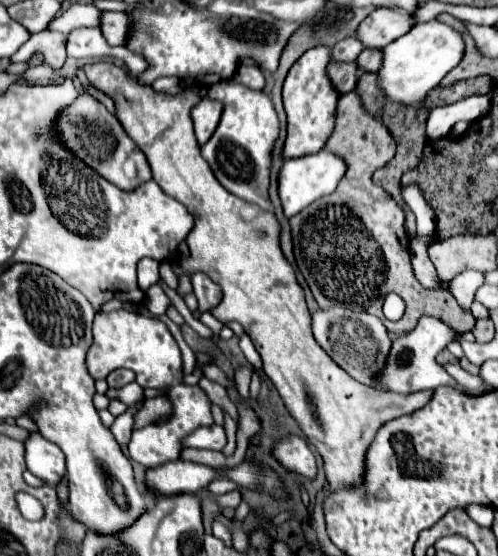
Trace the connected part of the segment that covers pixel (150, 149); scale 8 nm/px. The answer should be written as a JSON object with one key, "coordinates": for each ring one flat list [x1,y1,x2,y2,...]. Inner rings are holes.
{"coordinates":[[104,61,86,65,84,73,92,87,104,91,114,101,118,121,146,155,160,189,184,203,194,215,196,225,186,237,190,256,185,261,174,262,172,269,178,275,204,271,222,287,224,299,212,309,212,315,222,323,238,321,252,339,262,359,262,371,274,383,290,417,298,423,308,443,314,445,324,459,324,473,328,479,324,491,362,483,364,455,378,429,390,419,422,409,432,399,434,391,410,395,370,391,340,369,316,343,304,289,280,249,278,219,228,193,200,155,190,117,190,109,200,101,200,95,190,89,184,89,178,95,158,93,150,85,138,83,138,79,130,77,114,63],[246,207,256,213,252,219,244,217,242,211]]}

